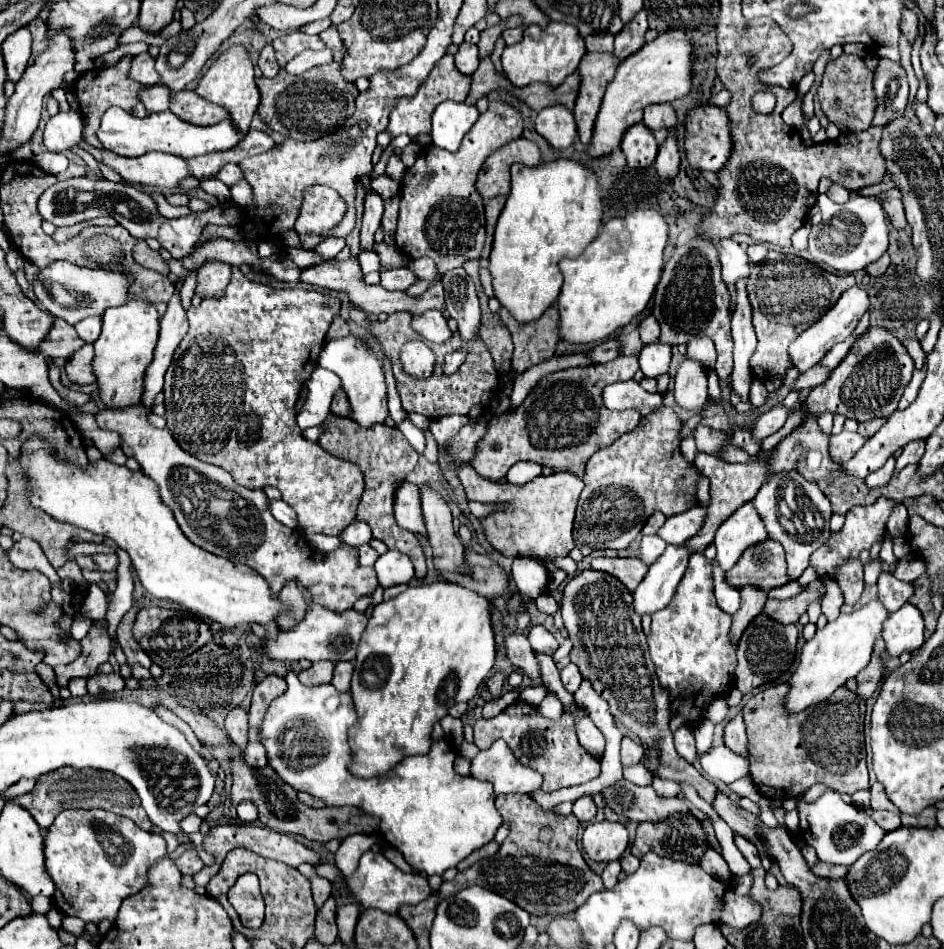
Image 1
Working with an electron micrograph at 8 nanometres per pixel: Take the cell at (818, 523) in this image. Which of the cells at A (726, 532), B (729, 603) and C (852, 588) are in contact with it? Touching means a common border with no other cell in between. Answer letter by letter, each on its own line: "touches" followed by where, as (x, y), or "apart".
A: touches (760, 518)
B: apart
C: apart

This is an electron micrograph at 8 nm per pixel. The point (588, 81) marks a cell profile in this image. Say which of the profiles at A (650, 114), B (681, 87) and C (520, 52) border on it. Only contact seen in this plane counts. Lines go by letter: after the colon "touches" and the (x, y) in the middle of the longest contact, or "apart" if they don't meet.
A: apart
B: touches (601, 106)
C: touches (580, 61)

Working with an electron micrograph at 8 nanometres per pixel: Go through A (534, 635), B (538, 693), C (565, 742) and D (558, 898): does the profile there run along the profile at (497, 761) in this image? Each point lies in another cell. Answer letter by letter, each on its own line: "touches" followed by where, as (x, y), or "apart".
A: apart
B: apart
C: touches (517, 759)
D: touches (510, 793)

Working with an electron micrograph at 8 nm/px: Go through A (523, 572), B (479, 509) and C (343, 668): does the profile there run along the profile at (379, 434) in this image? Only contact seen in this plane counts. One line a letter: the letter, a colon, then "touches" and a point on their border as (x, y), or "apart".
A: apart
B: apart
C: apart

